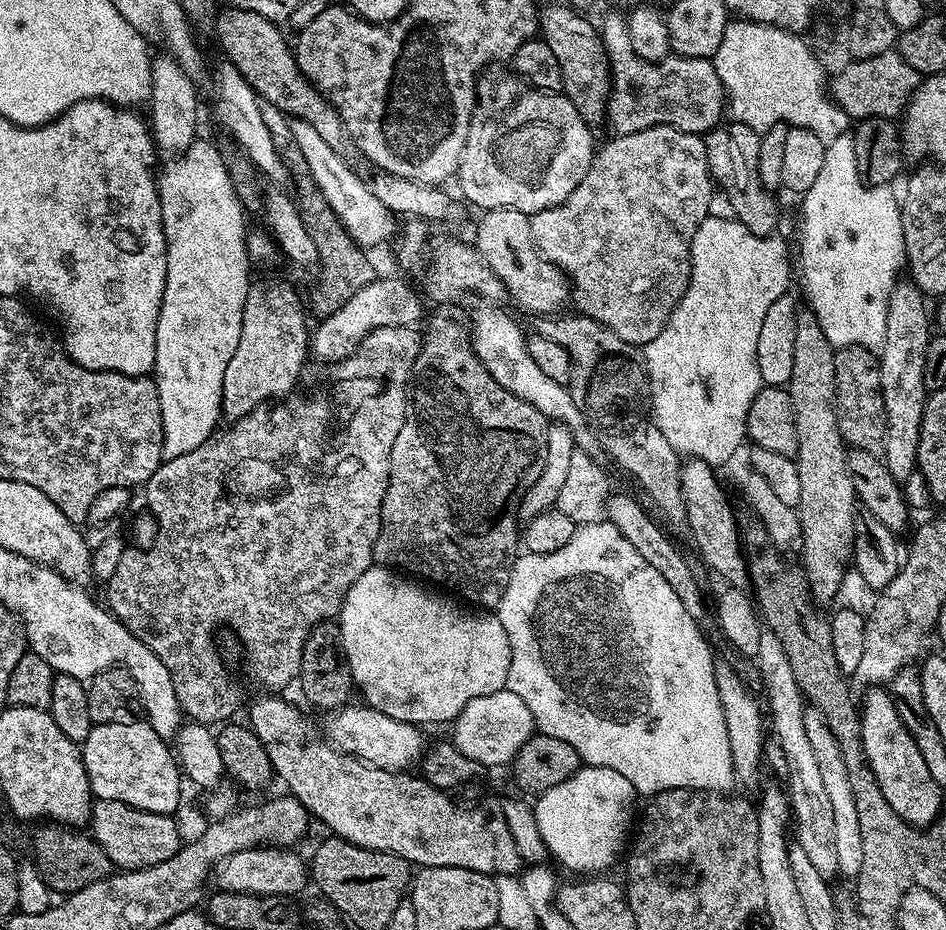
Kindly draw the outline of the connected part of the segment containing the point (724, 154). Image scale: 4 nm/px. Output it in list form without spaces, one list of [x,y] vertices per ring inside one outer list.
[[[732,122],[729,125],[729,128],[717,126],[704,136],[706,158],[715,187],[724,192],[726,198],[730,198],[735,219],[744,223],[746,228],[756,235],[773,235],[780,224],[780,208],[772,197],[775,195],[766,186],[762,186],[762,178],[758,178],[758,146],[761,133],[745,124]]]

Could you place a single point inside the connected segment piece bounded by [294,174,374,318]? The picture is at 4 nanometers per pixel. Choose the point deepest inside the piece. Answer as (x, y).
(344, 268)

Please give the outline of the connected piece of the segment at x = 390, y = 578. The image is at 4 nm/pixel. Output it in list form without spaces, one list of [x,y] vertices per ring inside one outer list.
[[[383,566],[368,568],[366,574],[362,574],[362,578],[350,586],[340,607],[340,637],[346,650],[346,662],[352,671],[353,685],[359,695],[360,692],[364,695],[363,703],[367,707],[390,714],[390,718],[398,718],[398,722],[403,724],[447,725],[455,721],[471,700],[494,694],[507,685],[510,638],[499,615],[469,610],[459,603],[451,604],[447,595],[419,586],[424,587],[399,571]]]

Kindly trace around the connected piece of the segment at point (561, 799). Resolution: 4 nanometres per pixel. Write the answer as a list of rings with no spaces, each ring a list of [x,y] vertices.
[[[597,764],[582,766],[573,776],[566,778],[566,782],[558,782],[558,786],[552,786],[550,790],[535,797],[534,811],[538,832],[542,834],[542,840],[547,845],[551,857],[554,860],[556,858],[562,867],[569,868],[572,872],[584,872],[580,874],[607,873],[604,871],[619,858],[624,843],[626,848],[633,835],[634,817],[638,812],[636,799],[638,799],[636,787],[627,778],[622,778],[618,770],[610,770]]]

